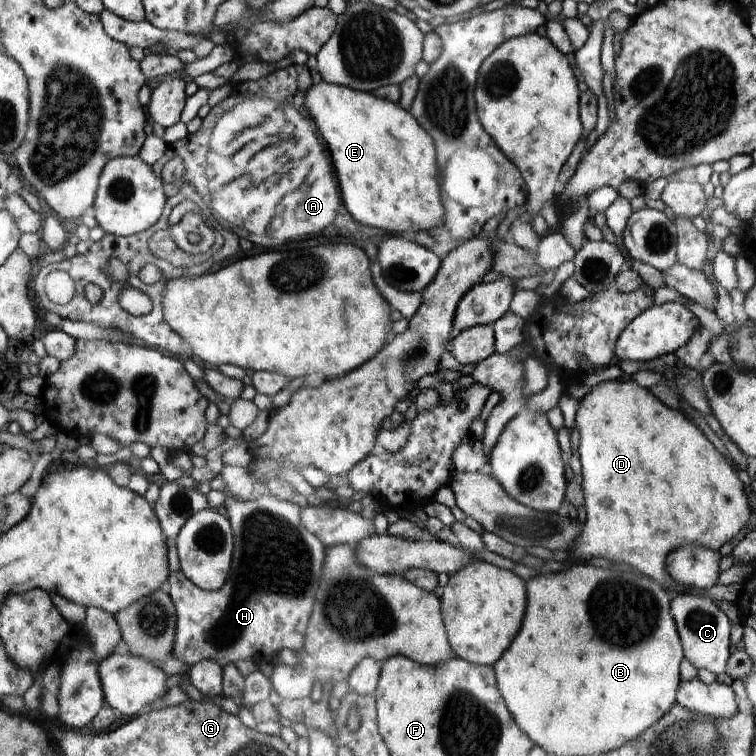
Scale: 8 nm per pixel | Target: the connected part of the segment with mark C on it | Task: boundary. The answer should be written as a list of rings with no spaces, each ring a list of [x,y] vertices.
[[[690,593],[672,594],[670,614],[674,619],[683,648],[683,655],[698,669],[706,669],[718,676],[726,670],[726,662],[733,649],[730,645],[730,619],[714,601]]]

